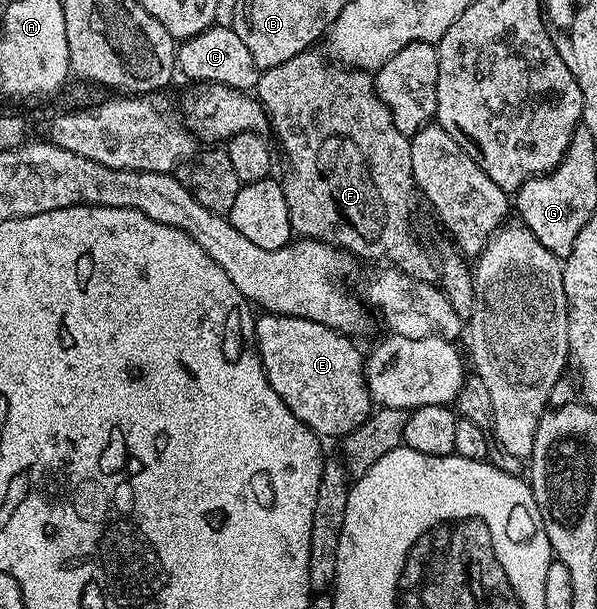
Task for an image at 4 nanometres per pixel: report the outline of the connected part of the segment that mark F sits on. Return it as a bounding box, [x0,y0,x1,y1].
[257,50,439,284]

